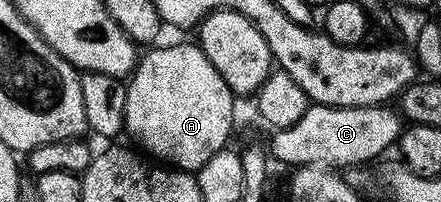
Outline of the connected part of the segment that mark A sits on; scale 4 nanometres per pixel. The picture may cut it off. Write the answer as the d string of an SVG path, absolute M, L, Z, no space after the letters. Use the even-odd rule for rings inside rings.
M196 43L157 47L150 47L146 51L150 52L138 59L137 67L128 77L124 131L130 132L146 148L146 153L154 152L158 161L196 173L211 154L230 143L235 97Z

